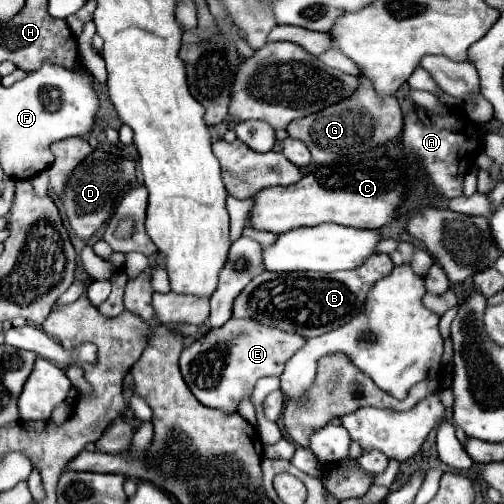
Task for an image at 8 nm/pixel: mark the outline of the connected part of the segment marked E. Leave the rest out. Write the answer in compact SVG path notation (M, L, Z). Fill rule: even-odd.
M229 318L221 328L211 328L181 352L181 374L195 398L215 410L235 412L243 398L249 398L255 382L263 376L281 376L287 360L307 342L297 332L283 332L257 320Z

